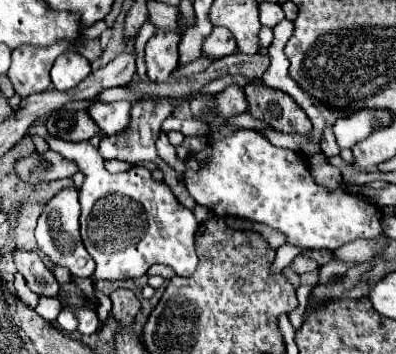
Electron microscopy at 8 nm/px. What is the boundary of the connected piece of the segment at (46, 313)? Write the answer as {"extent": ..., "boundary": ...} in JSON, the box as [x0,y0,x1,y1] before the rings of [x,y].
{"extent":[35,296,61,322],"boundary":[[[39,296],[39,304],[37,304],[35,312],[37,312],[39,316],[43,316],[45,320],[53,322],[53,320],[57,318],[57,314],[61,312],[59,300],[57,300],[57,298],[45,298],[45,296]]]}

